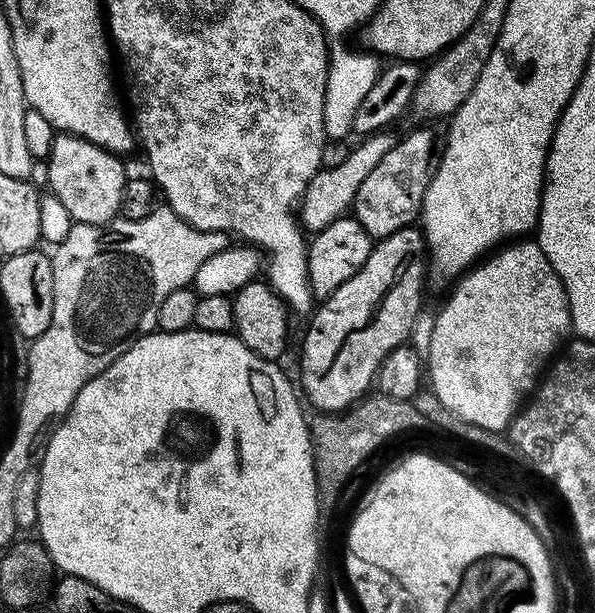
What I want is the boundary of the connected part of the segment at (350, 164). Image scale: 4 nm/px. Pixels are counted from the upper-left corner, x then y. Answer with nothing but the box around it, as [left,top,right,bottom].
[300,130,395,234]

